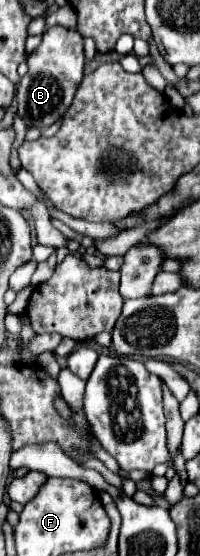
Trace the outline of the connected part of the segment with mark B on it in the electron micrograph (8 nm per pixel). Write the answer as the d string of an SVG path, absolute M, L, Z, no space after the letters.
M54 26L42 36L42 44L30 52L28 72L20 78L16 88L18 116L28 128L46 128L58 122L64 112L72 106L76 90L84 78L86 58L84 58L84 40L78 30Z

